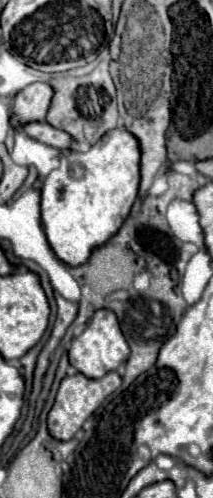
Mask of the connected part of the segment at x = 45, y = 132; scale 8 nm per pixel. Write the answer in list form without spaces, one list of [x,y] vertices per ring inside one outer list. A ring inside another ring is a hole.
[[[27,123],[23,127],[23,131],[27,135],[31,135],[33,139],[37,139],[49,147],[61,149],[61,151],[69,151],[73,145],[73,137],[69,137],[69,133],[61,133],[59,129],[51,127],[49,123]]]

